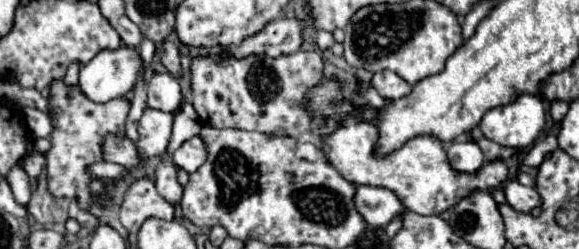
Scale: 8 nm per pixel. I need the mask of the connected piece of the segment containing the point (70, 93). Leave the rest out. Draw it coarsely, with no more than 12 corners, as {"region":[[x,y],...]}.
{"region":[[51,83],[47,187],[97,203],[85,167],[105,133],[125,135],[129,103]]}

